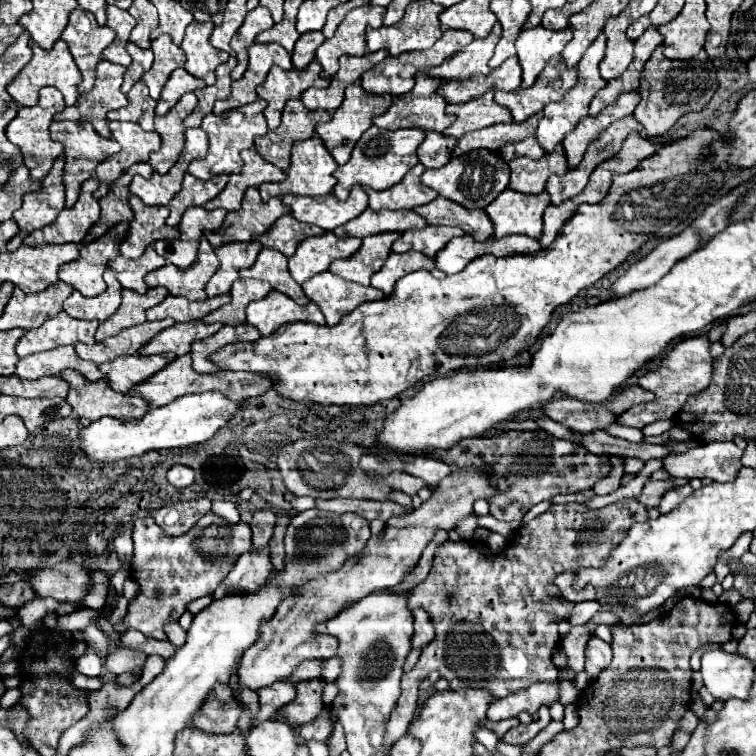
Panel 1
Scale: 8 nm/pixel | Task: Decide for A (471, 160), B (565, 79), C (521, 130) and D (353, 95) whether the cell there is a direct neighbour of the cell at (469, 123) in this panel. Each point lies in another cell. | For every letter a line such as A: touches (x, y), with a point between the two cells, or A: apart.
A: apart
B: touches (502, 106)
C: touches (484, 127)
D: apart

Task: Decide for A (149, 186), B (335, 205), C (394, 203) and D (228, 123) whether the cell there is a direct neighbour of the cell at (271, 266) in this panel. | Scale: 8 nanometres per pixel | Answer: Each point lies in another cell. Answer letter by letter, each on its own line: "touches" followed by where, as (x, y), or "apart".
A: apart
B: apart
C: apart
D: apart

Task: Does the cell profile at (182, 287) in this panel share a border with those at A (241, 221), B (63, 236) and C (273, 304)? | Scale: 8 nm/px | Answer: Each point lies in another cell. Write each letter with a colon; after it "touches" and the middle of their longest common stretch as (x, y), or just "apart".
A: touches (209, 242)
B: apart
C: apart

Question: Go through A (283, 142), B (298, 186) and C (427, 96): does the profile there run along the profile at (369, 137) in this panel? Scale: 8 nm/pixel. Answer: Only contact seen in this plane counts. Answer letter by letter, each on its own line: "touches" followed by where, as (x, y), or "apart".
A: apart
B: touches (335, 178)
C: touches (400, 129)

